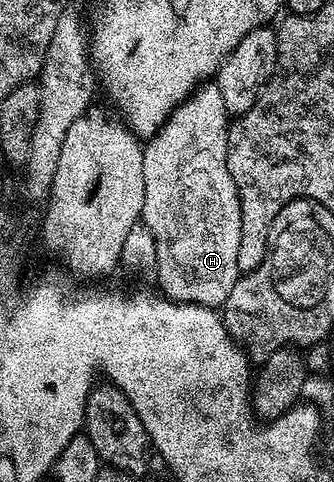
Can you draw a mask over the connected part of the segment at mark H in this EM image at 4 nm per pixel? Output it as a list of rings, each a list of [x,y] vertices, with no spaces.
[[[203,82],[180,102],[163,126],[143,144],[145,206],[141,220],[156,240],[158,287],[168,300],[179,304],[221,306],[241,275],[237,266],[241,202],[227,165],[228,127],[229,113],[225,98],[221,98],[221,90],[213,82]]]

